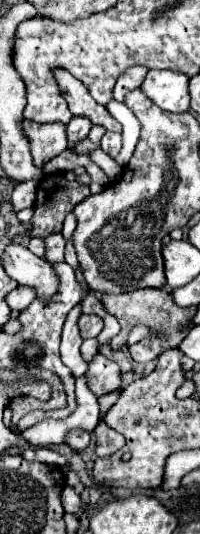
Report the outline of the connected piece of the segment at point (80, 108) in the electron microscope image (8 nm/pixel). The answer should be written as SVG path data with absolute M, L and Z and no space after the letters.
M58 69L56 71L56 81L58 81L58 87L60 87L62 95L68 101L68 107L70 107L72 115L86 117L94 125L100 125L100 127L104 127L108 131L118 131L118 133L122 131L122 125L106 111L106 107L98 105L90 97L88 89L84 89L84 85L76 77L72 77L68 71Z

